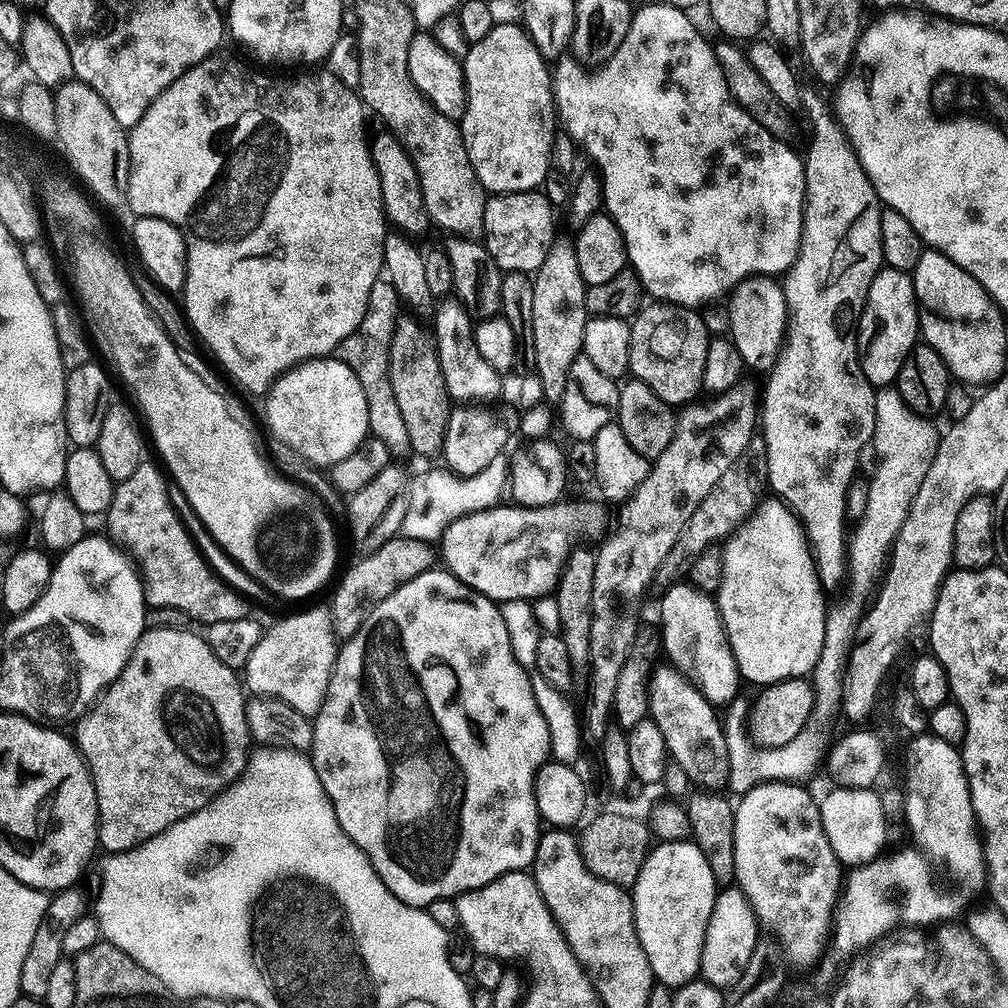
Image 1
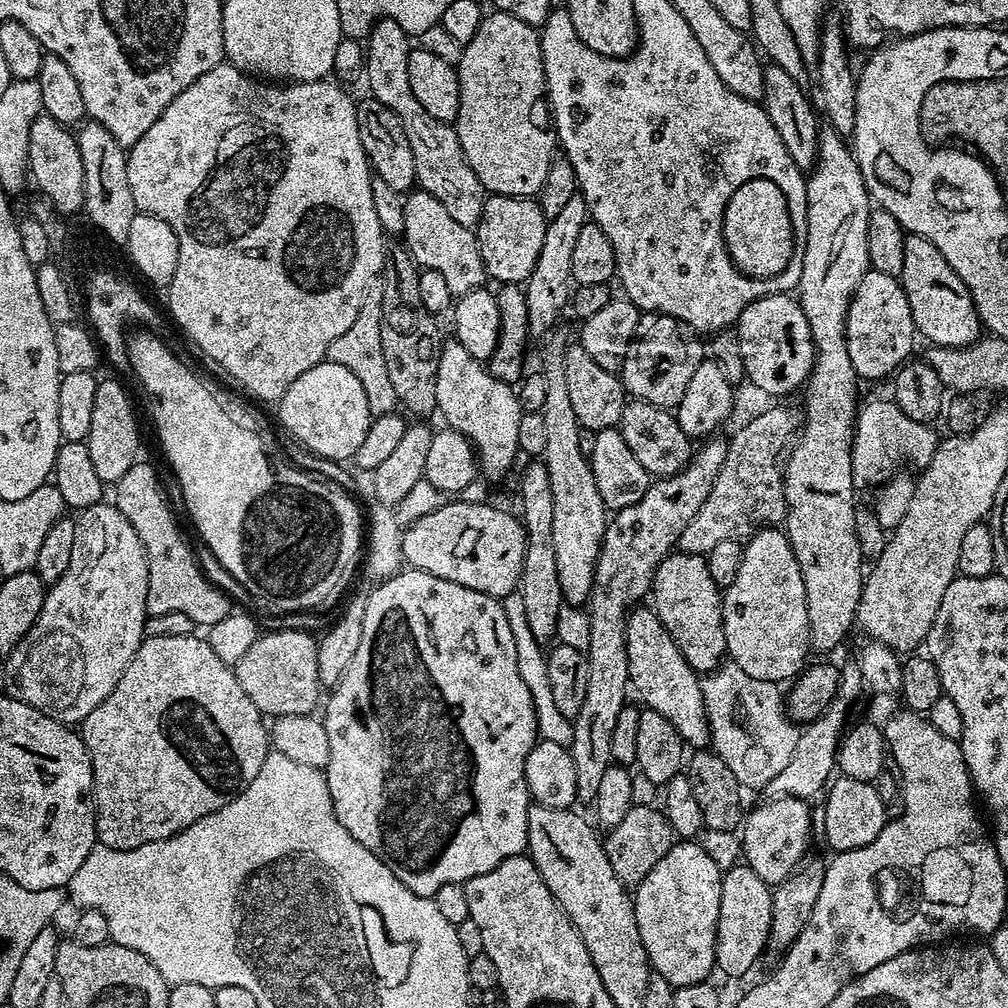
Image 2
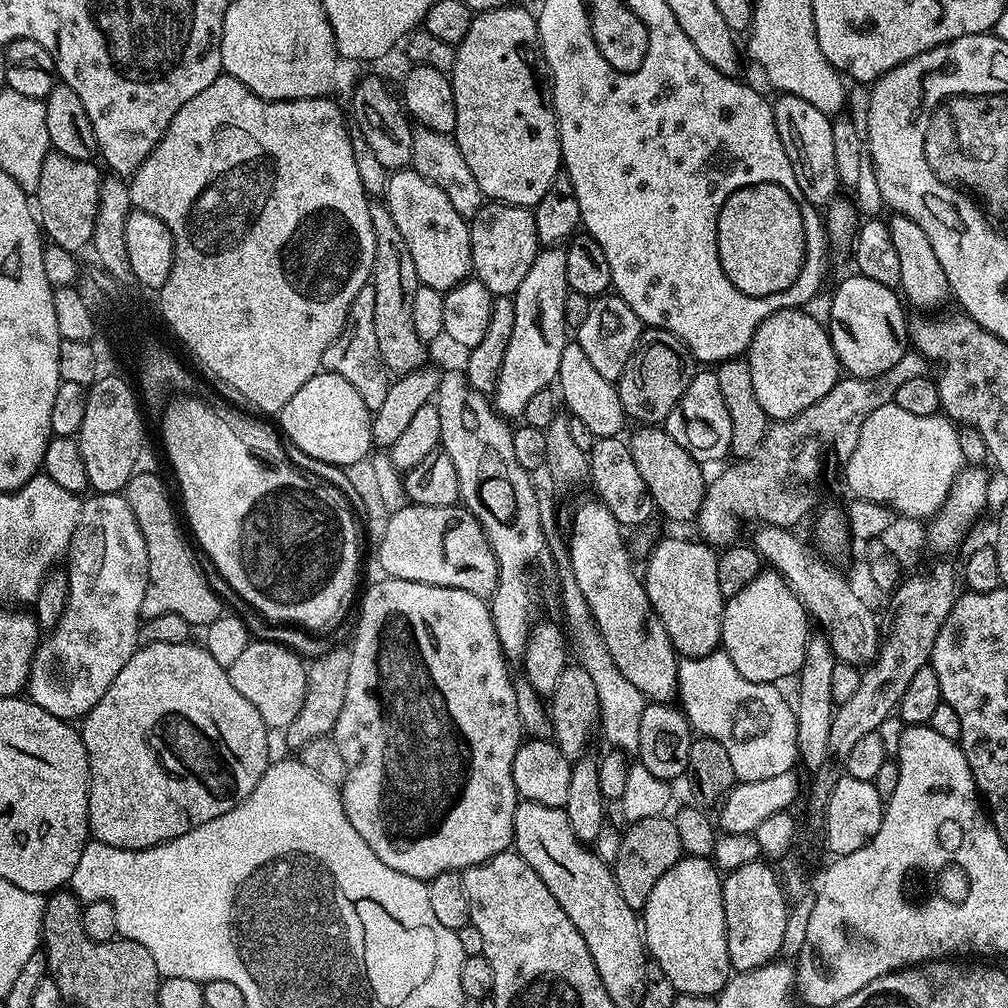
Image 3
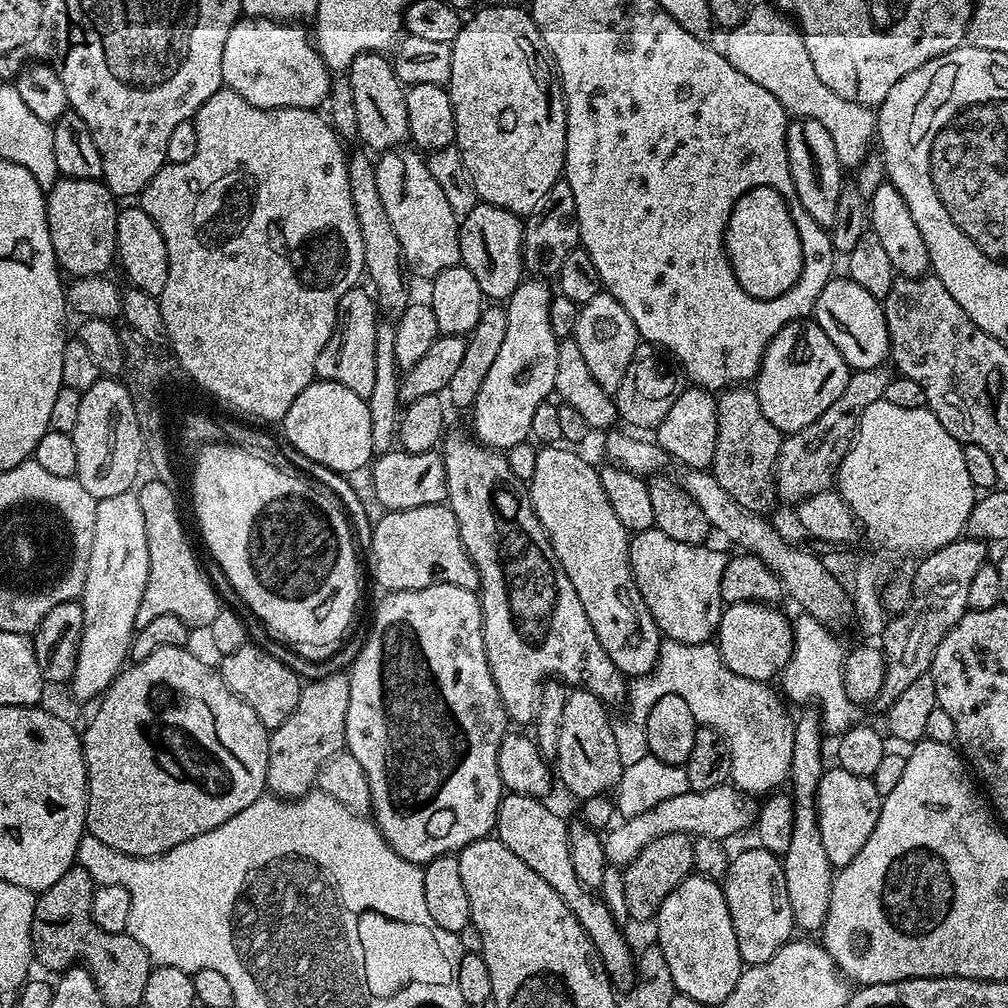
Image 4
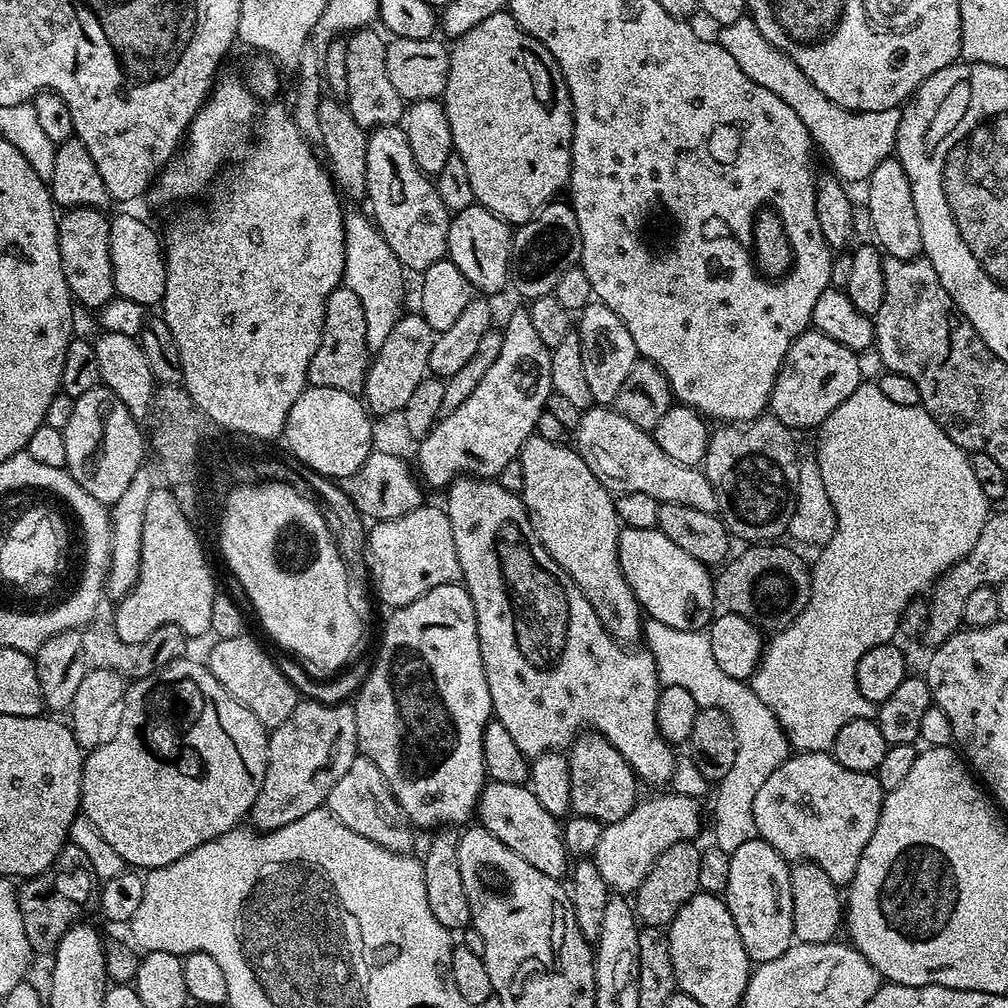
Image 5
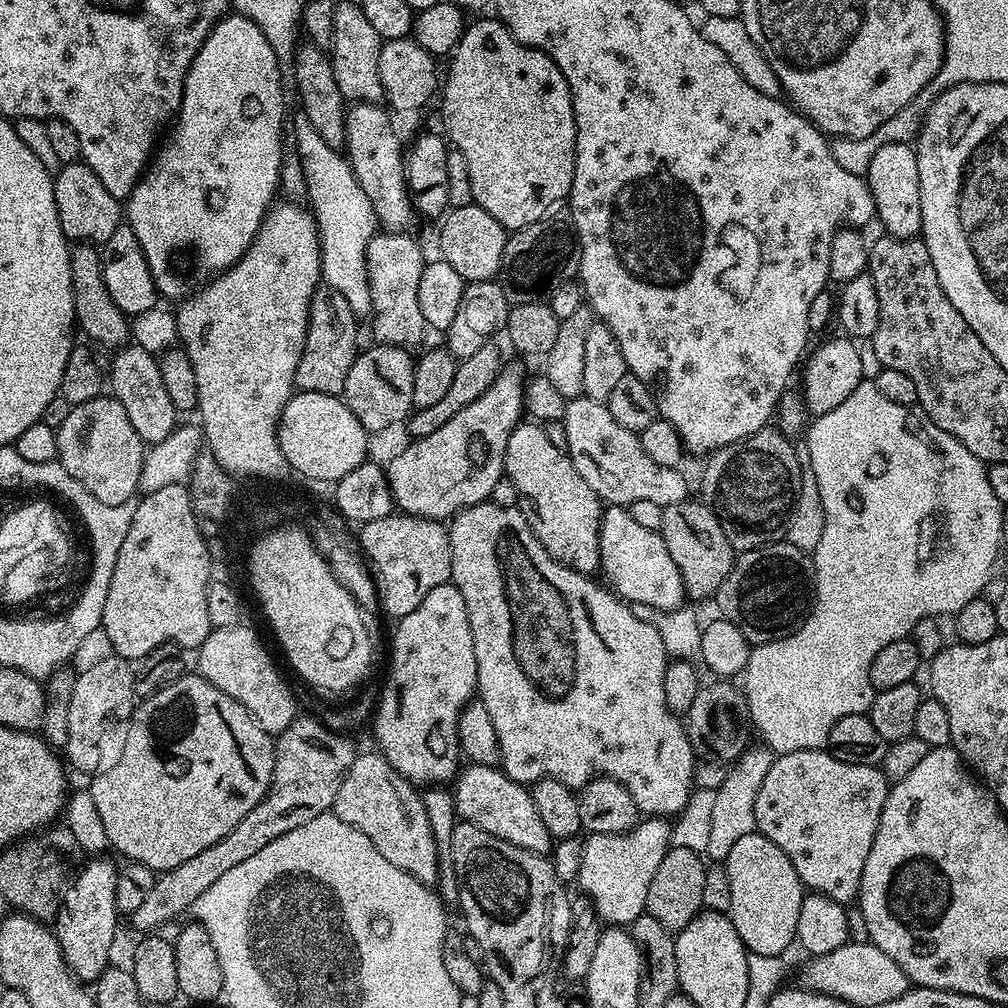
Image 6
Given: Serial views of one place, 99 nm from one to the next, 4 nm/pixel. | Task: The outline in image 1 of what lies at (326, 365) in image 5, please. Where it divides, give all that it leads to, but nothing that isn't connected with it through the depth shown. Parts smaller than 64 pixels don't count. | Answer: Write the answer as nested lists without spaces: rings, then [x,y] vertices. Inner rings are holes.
[[[387,278],[376,280],[374,286],[370,286],[368,309],[358,330],[342,338],[334,353],[335,359],[341,360],[343,364],[350,366],[350,370],[354,370],[358,383],[362,386],[362,394],[366,394],[369,433],[386,442],[393,454],[409,451],[406,426],[402,423],[402,413],[398,411],[398,401],[394,399],[394,386],[390,386],[388,377],[388,346],[398,313],[401,311],[400,306],[402,299],[396,293],[395,286]]]

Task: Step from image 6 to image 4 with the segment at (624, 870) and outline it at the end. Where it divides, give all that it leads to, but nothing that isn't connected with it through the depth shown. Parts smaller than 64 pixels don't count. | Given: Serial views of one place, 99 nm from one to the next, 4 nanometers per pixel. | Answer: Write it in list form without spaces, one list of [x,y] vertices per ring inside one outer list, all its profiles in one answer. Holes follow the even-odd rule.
[[[731,783],[714,786],[714,790],[702,790],[701,792],[689,790],[686,793],[678,794],[677,797],[659,802],[653,809],[646,810],[644,814],[625,819],[618,826],[616,824],[607,833],[609,836],[603,837],[604,853],[609,864],[627,866],[634,858],[638,858],[640,851],[651,840],[670,832],[687,832],[693,837],[705,836],[728,842],[731,836],[738,835],[743,828],[751,829],[755,825],[757,811],[757,797],[741,792]]]

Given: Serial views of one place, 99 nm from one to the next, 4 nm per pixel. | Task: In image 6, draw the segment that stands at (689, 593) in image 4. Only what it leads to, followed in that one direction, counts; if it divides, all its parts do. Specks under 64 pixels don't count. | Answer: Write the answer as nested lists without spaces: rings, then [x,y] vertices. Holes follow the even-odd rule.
[[[608,506],[603,509],[600,518],[600,566],[611,591],[629,605],[654,606],[663,612],[672,612],[685,603],[682,574],[678,574],[678,566],[674,566],[674,558],[670,558],[666,542],[659,532],[646,530],[646,526],[634,522],[627,507]]]

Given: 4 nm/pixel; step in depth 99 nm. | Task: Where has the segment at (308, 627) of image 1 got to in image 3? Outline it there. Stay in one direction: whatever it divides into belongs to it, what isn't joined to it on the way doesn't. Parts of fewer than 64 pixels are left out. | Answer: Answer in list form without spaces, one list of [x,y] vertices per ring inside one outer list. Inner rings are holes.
[[[253,639],[246,646],[246,651],[234,661],[234,666],[227,668],[230,682],[234,682],[234,690],[258,710],[269,729],[287,729],[294,718],[298,718],[298,710],[302,710],[302,698],[306,698],[306,678],[308,670],[305,661],[300,661],[296,652],[291,652],[284,644],[275,644],[272,640]]]

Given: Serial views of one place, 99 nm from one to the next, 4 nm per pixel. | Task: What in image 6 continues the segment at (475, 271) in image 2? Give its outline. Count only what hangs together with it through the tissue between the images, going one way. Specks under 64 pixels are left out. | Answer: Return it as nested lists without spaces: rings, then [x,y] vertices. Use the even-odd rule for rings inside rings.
[[[356,102],[345,111],[346,157],[366,197],[370,198],[379,223],[388,230],[404,230],[414,217],[412,197],[404,178],[406,152],[400,149],[400,136],[392,125],[389,109],[380,106],[376,102]]]

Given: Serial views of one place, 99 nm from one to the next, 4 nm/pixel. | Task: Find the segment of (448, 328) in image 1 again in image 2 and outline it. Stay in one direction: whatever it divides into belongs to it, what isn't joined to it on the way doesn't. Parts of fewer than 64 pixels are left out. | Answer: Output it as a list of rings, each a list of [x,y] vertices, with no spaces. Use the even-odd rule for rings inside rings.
[[[454,338],[445,339],[440,349],[436,406],[439,415],[444,415],[443,423],[455,432],[461,432],[472,444],[479,471],[489,481],[500,480],[511,470],[520,452],[518,422],[522,413],[519,395],[513,385],[498,382],[490,375],[487,367],[475,360]]]

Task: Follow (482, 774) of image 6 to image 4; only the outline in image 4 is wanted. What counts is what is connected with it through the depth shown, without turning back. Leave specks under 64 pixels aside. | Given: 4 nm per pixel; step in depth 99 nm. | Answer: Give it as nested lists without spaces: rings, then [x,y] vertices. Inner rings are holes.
[[[505,795],[498,806],[495,835],[511,852],[518,854],[518,858],[522,858],[522,862],[526,862],[526,866],[530,866],[530,870],[538,874],[538,878],[543,878],[544,881],[550,882],[550,886],[554,886],[558,898],[566,902],[566,906],[574,914],[574,918],[578,918],[582,930],[595,946],[602,966],[608,972],[608,979],[612,981],[613,989],[631,989],[636,983],[634,948],[631,948],[620,934],[621,927],[613,919],[603,898],[595,891],[585,888],[582,882],[578,882],[578,874],[574,874],[574,866],[570,862],[565,817],[551,812],[544,803],[543,799],[535,796]]]

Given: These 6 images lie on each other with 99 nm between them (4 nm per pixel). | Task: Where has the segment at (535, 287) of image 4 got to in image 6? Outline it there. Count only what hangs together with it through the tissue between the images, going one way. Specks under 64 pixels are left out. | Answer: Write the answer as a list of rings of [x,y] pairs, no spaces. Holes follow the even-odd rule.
[[[505,367],[490,386],[490,390],[474,398],[470,406],[458,410],[458,414],[454,414],[450,422],[438,426],[434,434],[415,437],[398,458],[386,464],[393,505],[405,516],[421,516],[427,520],[448,522],[462,509],[485,503],[492,495],[494,482],[498,482],[505,475],[506,444],[510,434],[525,415],[525,399],[526,376],[516,368]]]

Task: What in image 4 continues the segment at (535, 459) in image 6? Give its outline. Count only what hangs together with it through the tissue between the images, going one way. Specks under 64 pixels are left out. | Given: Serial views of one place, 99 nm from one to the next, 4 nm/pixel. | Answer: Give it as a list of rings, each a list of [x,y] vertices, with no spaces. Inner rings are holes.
[[[544,446],[537,451],[538,463],[530,482],[532,505],[562,570],[566,570],[566,578],[570,578],[570,586],[574,586],[574,594],[578,594],[578,602],[582,602],[582,610],[586,610],[586,618],[590,618],[598,642],[602,642],[602,650],[625,677],[646,676],[656,664],[662,633],[634,582],[628,553],[630,533],[618,522],[610,498],[602,490],[597,465],[587,464],[576,452],[568,446]]]

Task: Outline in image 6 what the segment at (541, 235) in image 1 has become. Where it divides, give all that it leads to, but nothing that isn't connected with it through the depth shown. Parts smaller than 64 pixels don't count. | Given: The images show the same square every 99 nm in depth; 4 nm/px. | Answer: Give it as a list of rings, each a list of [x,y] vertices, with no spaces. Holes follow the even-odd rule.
[[[474,202],[453,207],[443,217],[442,223],[439,255],[450,262],[450,266],[454,266],[454,270],[458,270],[466,282],[496,280],[500,275],[502,254],[509,238],[506,229]]]

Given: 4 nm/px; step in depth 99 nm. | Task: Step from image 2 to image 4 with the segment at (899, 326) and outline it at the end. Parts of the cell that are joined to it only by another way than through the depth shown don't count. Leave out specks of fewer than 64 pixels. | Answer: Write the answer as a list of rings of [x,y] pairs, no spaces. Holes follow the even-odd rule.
[[[833,278],[822,286],[822,294],[818,294],[818,302],[814,309],[814,319],[822,330],[826,330],[826,338],[838,346],[838,354],[847,362],[849,369],[861,372],[867,368],[879,368],[890,356],[890,334],[886,326],[884,305],[870,290],[862,290],[858,282],[847,278]]]

